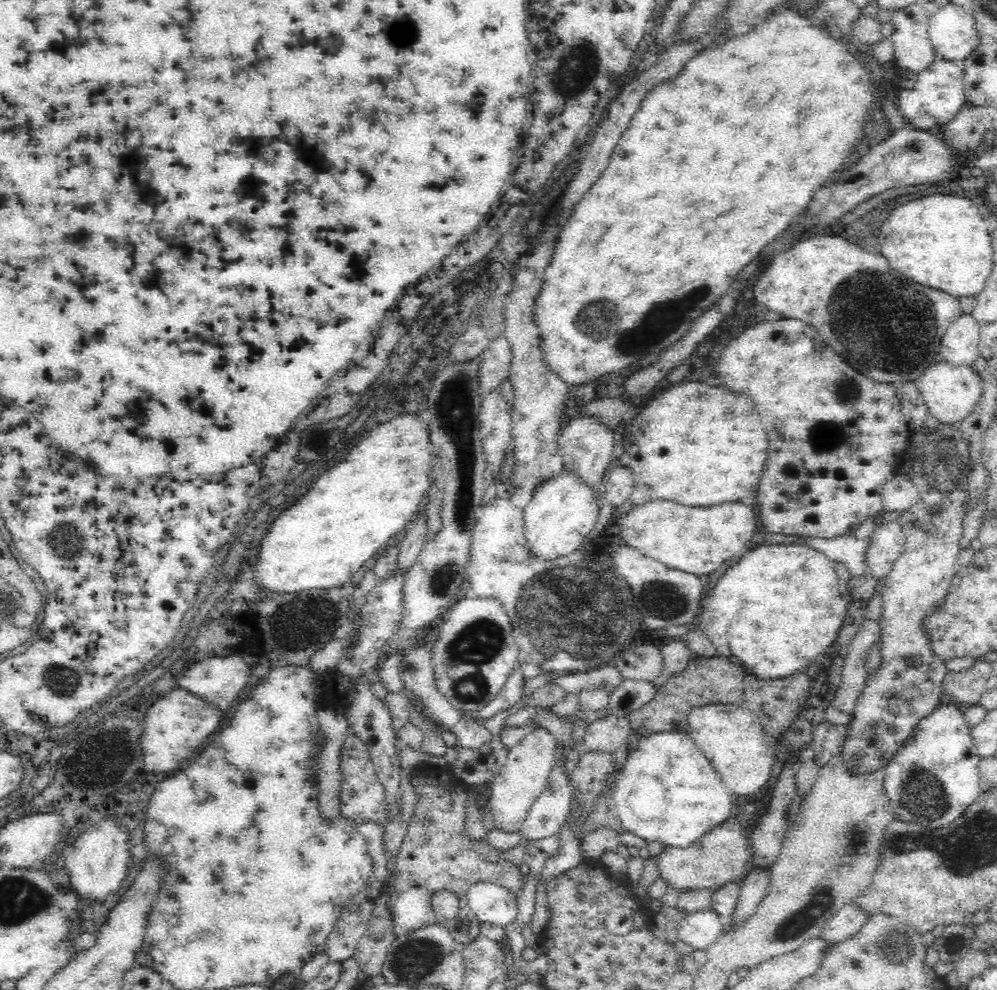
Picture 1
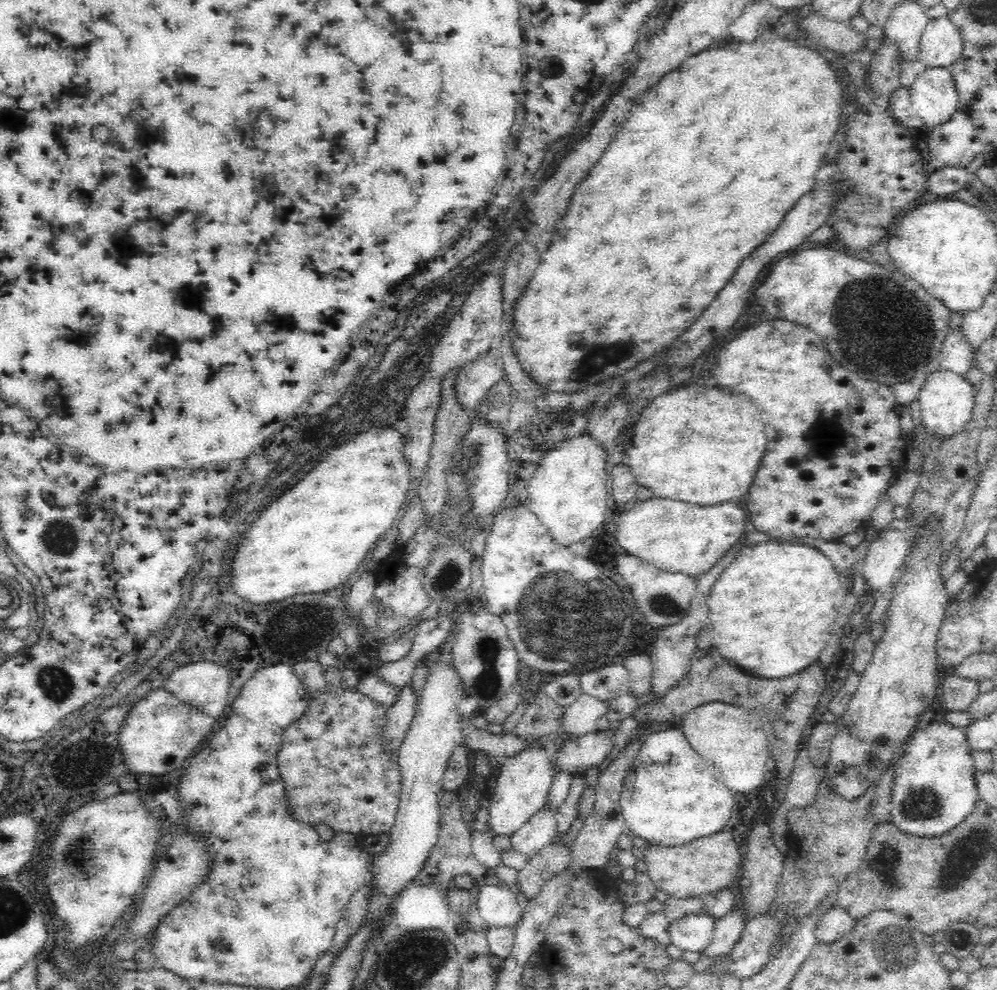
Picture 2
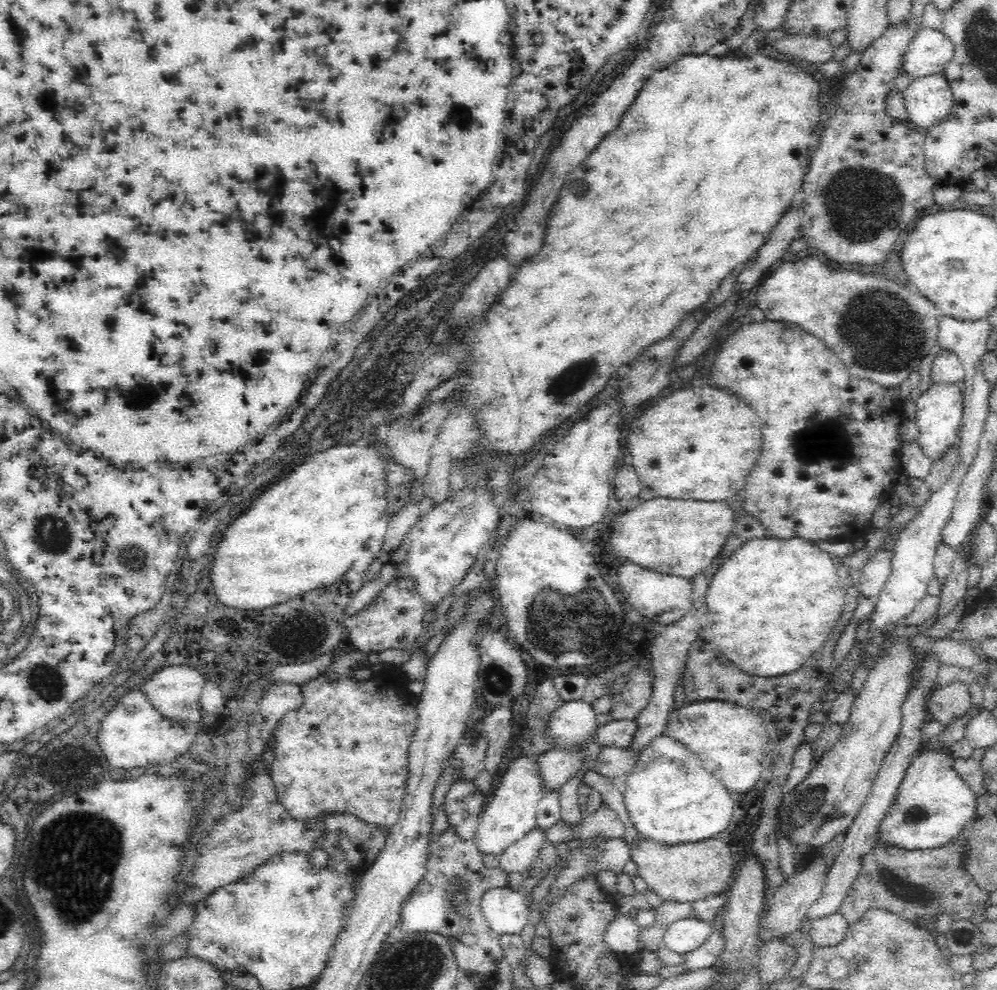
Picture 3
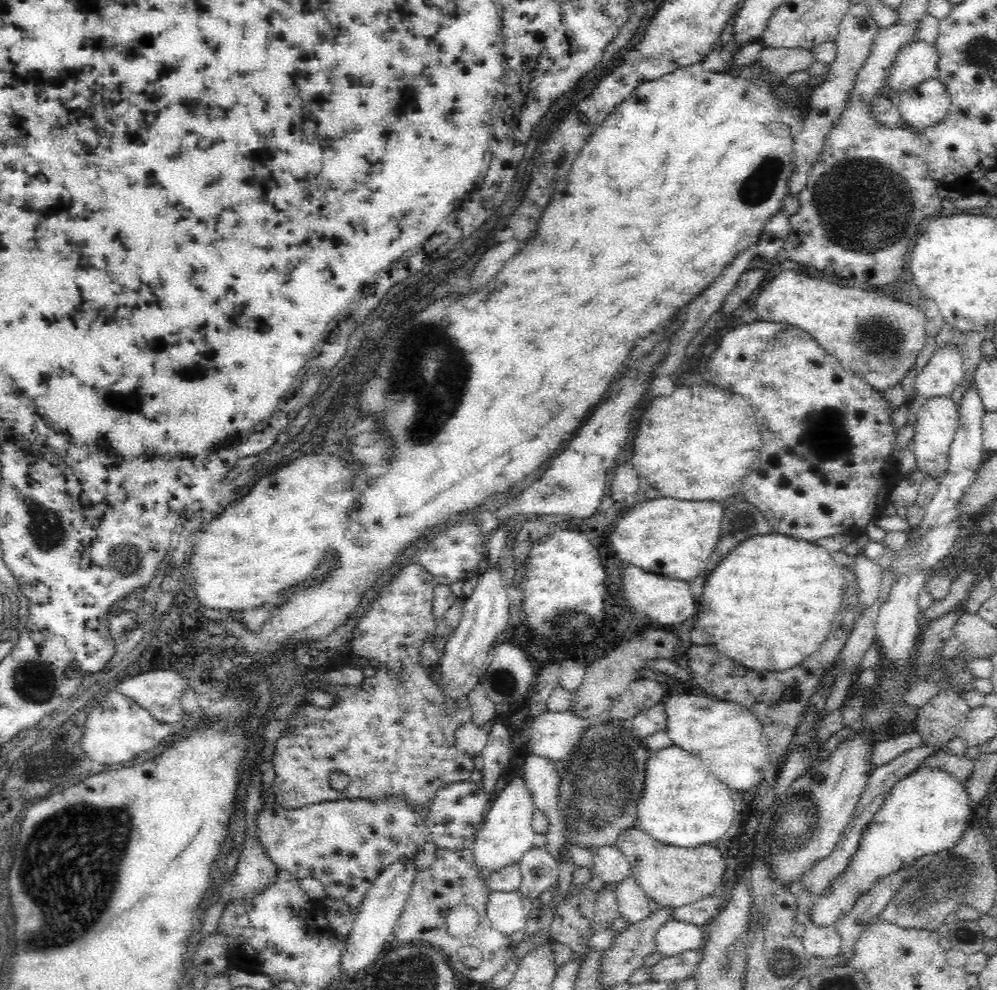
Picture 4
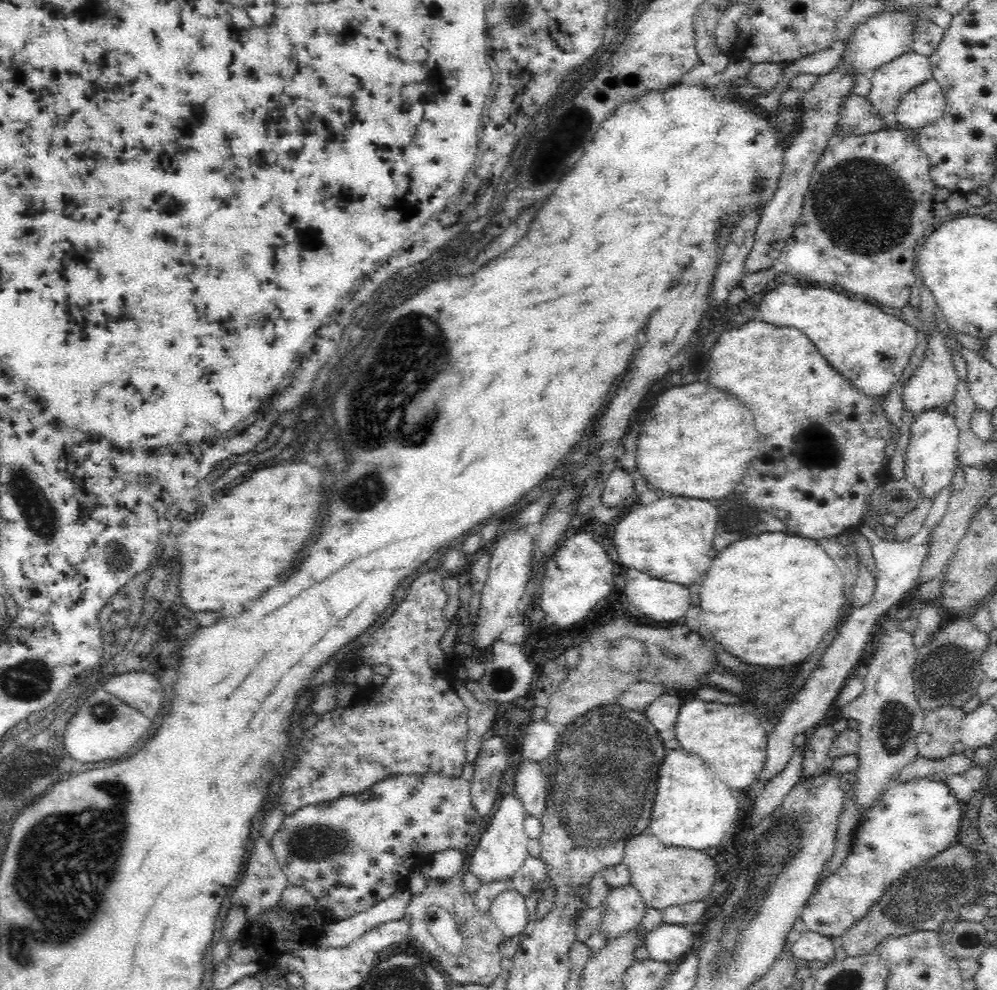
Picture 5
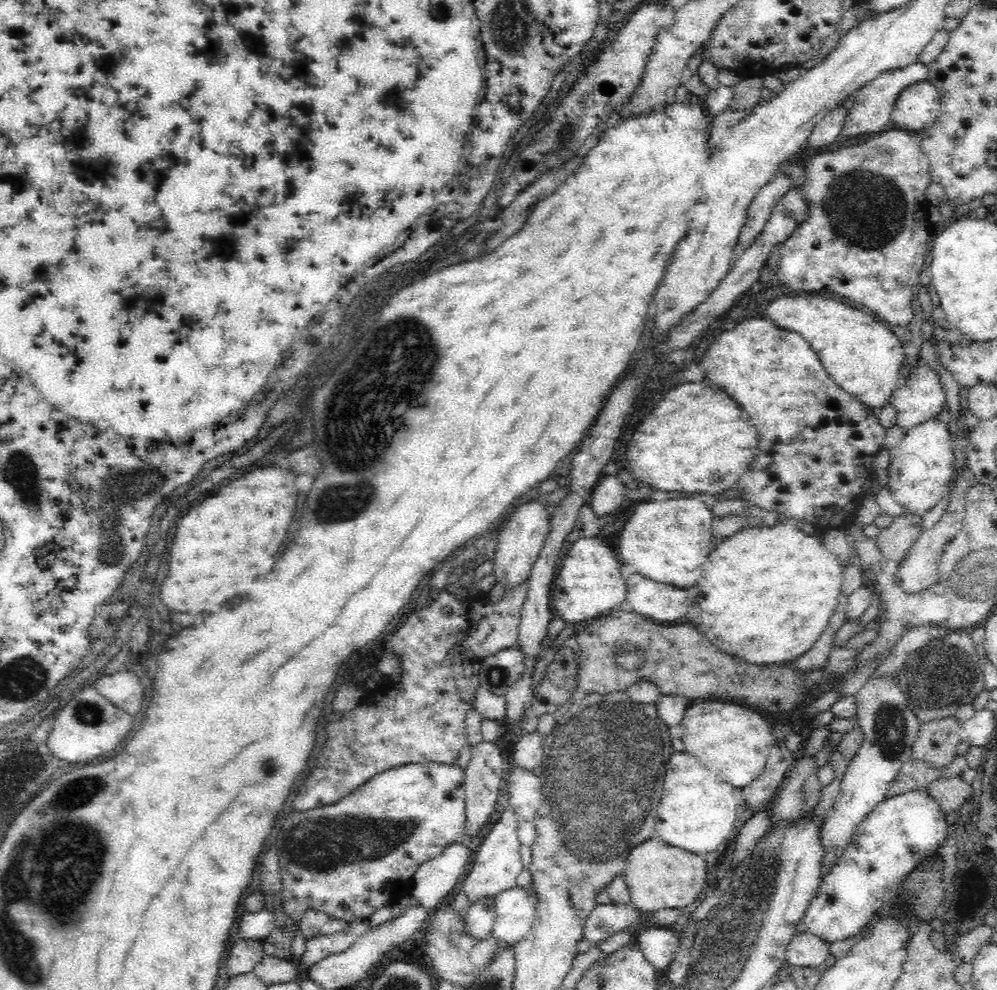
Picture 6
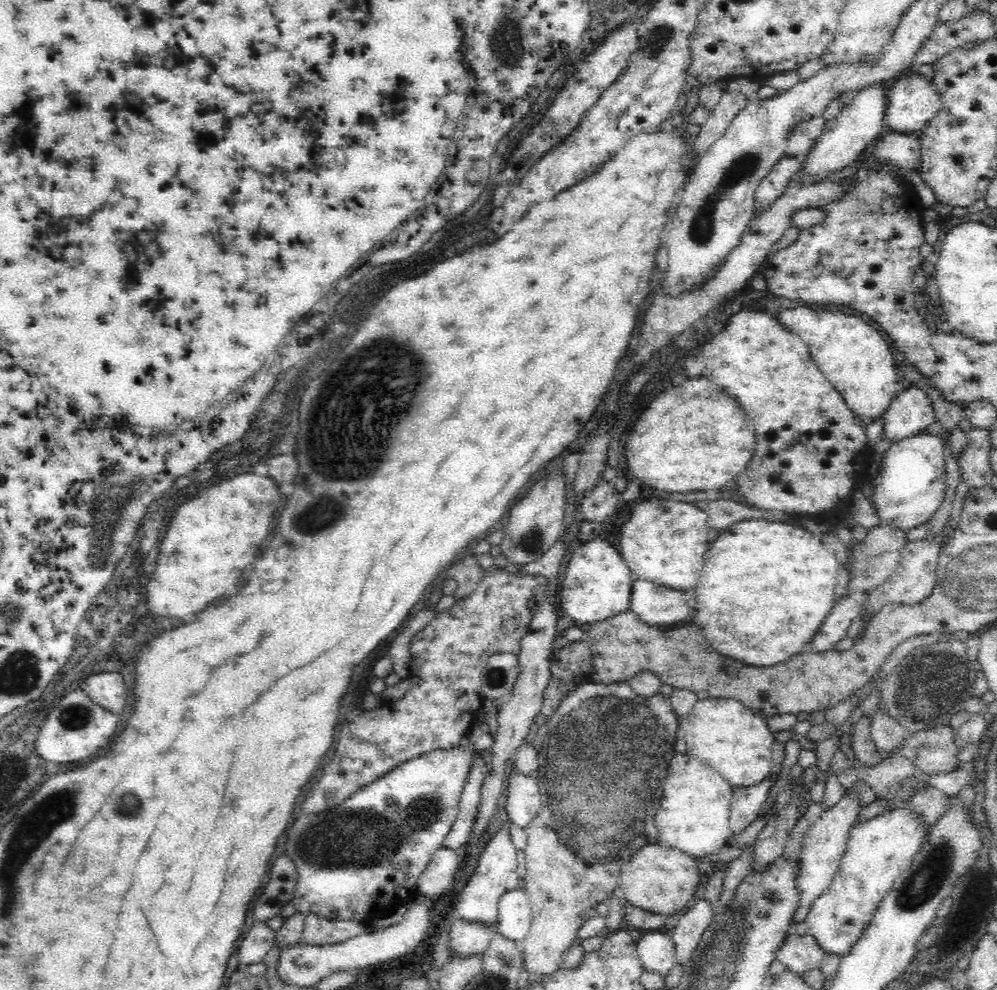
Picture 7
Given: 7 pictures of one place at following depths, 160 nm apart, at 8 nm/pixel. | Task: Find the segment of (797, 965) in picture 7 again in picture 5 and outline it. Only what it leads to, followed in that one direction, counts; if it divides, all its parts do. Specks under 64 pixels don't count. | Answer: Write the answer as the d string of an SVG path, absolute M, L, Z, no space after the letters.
M806 929L800 938L791 944L790 951L797 960L835 961L836 947L833 938Z

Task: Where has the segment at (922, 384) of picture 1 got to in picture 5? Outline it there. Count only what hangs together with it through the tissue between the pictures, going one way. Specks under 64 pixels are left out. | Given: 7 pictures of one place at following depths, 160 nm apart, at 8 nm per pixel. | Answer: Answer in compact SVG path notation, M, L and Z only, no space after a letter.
M931 408L914 416L909 434L909 443L904 456L904 474L920 491L921 496L934 499L951 481L959 445L958 427L954 417L946 412L946 408Z

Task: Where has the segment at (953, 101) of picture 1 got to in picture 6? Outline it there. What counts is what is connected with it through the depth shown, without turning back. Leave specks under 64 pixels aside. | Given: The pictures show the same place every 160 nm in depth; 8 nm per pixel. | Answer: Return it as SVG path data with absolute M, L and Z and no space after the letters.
M929 80L915 82L898 94L892 109L892 127L904 131L918 132L930 127L940 115L940 93Z

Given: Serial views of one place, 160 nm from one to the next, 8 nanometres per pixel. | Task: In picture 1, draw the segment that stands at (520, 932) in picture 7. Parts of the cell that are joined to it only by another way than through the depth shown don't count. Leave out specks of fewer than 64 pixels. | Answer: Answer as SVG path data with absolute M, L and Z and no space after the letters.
M478 882L467 890L466 901L477 920L505 927L518 912L517 897L496 883Z

